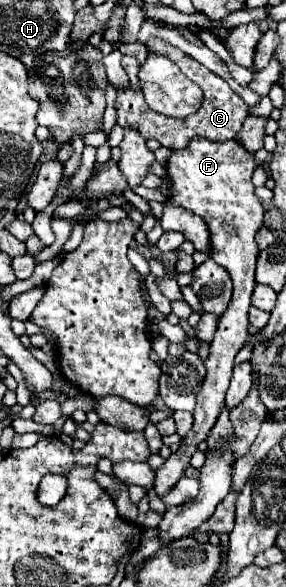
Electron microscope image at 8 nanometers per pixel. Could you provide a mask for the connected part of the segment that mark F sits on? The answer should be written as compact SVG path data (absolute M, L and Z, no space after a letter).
M195 137L187 149L173 151L167 161L167 173L173 189L173 195L169 201L205 219L211 231L211 259L229 271L233 279L233 299L227 311L219 319L215 341L211 343L211 355L205 361L207 375L197 397L197 407L193 411L195 415L193 429L189 431L189 435L183 437L181 449L175 451L155 475L155 493L159 497L169 493L175 487L175 483L185 475L185 469L189 467L193 453L183 453L183 449L189 447L189 451L193 451L197 443L207 439L211 427L215 425L219 411L225 403L225 391L229 387L233 359L237 351L245 345L249 335L247 311L251 307L251 293L255 289L255 261L259 253L255 235L263 225L263 207L261 207L261 201L255 197L253 193L255 187L251 183L251 173L255 167L257 167L257 161L253 153L249 153L235 139L215 143L215 141Z

